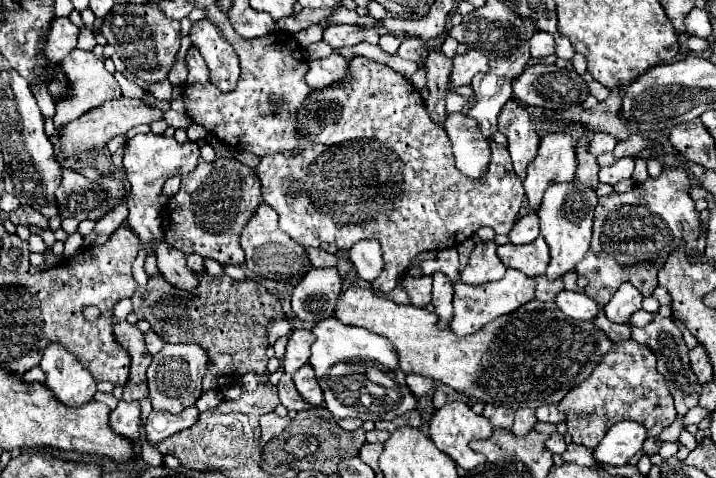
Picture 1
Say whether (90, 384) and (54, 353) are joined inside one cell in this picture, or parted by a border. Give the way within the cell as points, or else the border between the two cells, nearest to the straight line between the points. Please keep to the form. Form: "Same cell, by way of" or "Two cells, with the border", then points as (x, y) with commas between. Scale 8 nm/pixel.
Same cell, by way of (66, 362)

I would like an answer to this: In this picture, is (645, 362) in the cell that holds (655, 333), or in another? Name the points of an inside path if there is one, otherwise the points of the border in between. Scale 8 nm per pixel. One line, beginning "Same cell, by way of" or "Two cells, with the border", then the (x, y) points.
Two cells, with the border (631, 338), (637, 344), (651, 349), (652, 353), (656, 356), (658, 373), (664, 376), (677, 415)

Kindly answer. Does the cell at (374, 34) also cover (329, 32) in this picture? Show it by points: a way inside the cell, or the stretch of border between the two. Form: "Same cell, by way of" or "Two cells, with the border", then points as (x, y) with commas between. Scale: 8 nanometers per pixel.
Same cell, by way of (334, 29)

